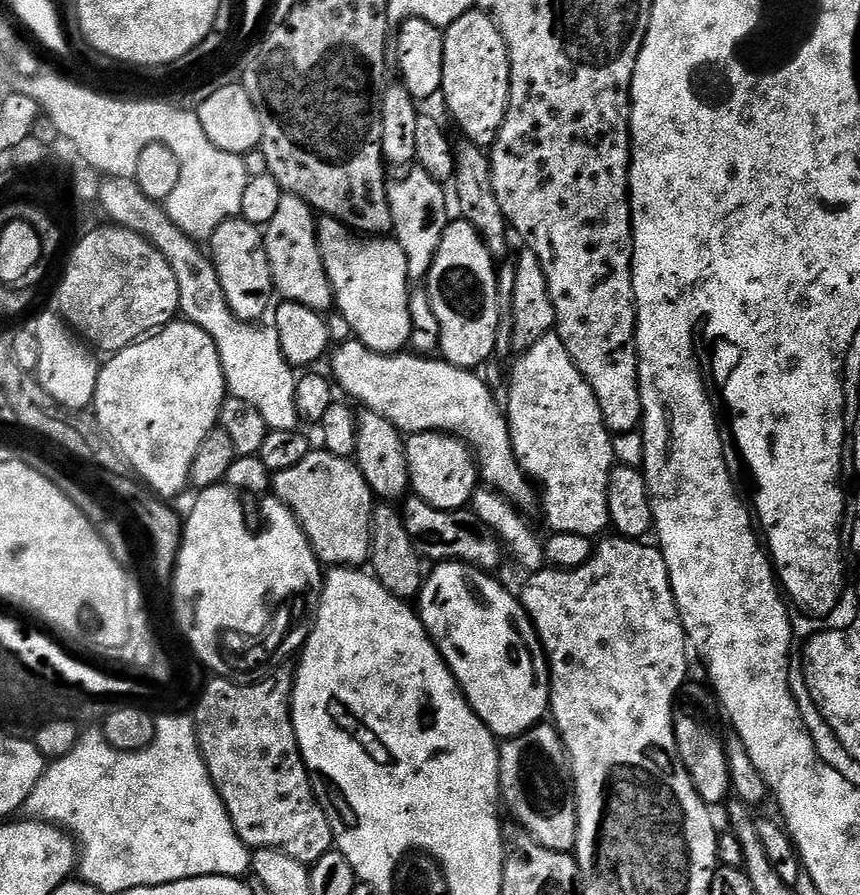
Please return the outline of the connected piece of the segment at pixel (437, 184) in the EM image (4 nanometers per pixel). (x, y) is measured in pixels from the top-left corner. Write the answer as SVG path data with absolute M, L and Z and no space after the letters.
M412 166L404 174L401 180L393 179L388 185L392 232L406 254L409 281L423 281L434 262L442 234L448 229L450 223L450 215L448 216L450 196L449 193L448 196L444 193L445 185L441 181L430 178L430 174L426 174L424 168Z

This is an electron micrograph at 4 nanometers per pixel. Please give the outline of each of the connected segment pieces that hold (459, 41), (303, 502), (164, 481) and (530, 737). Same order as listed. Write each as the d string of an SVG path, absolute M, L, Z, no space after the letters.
M473 10L462 14L444 33L442 62L442 97L456 115L463 139L485 150L495 144L502 122L508 113L510 62L508 47L500 26L489 13Z
M313 450L293 466L291 470L282 470L272 478L271 491L275 499L280 500L302 526L310 546L316 551L321 565L342 568L360 568L369 563L372 554L372 510L374 497L370 486L362 478L360 468L349 458L338 458L323 450Z
M177 318L103 361L94 420L128 459L137 477L157 497L172 498L168 496L189 487L194 454L206 442L206 434L219 425L225 399L224 371L214 338L202 326Z
M541 722L535 724L530 730L526 730L520 736L507 737L499 745L500 750L500 795L502 804L505 809L512 811L511 819L517 824L521 824L528 831L530 836L539 842L542 846L546 846L546 850L554 850L555 852L575 853L576 839L578 838L578 810L576 809L576 788L572 785L572 765L568 762L568 751L564 749L564 743L560 737L559 730L556 729L555 723Z

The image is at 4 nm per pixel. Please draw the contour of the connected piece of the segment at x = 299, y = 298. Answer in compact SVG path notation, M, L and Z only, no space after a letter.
M285 194L278 202L278 211L263 229L264 249L270 262L272 282L277 293L290 302L310 306L321 314L333 307L332 284L320 257L320 243L316 241L317 213L302 198Z

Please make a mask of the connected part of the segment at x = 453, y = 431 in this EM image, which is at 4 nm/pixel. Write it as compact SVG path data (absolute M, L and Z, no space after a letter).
M351 338L344 344L335 345L331 353L332 360L331 379L335 387L340 388L357 405L363 406L374 414L382 414L402 434L415 434L418 432L446 432L467 442L476 458L478 476L487 487L499 492L510 503L515 504L520 512L530 512L538 508L538 492L533 481L525 475L520 464L516 461L511 446L511 434L508 431L508 417L505 409L492 397L488 384L471 368L459 368L448 363L443 358L425 358L419 354L389 354L370 350L359 340Z

